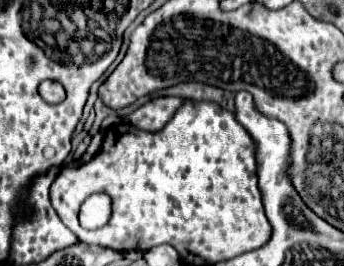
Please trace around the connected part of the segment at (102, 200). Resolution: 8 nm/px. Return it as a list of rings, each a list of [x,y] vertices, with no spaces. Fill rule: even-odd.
[[[96,193],[96,195],[90,195],[84,205],[81,205],[79,211],[80,225],[84,229],[96,229],[96,227],[102,227],[108,223],[110,219],[112,201],[108,195],[104,193]]]

